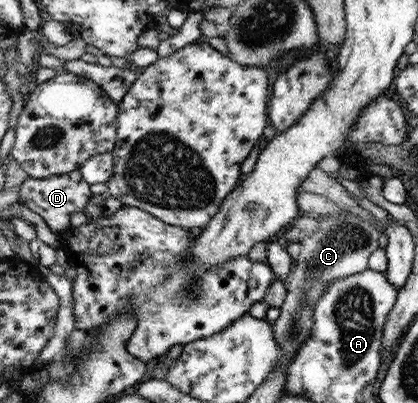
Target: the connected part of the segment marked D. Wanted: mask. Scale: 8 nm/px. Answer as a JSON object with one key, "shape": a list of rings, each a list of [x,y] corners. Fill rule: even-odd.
{"shape":[[[80,169],[71,170],[69,173],[58,176],[49,176],[48,178],[28,177],[20,186],[19,201],[30,208],[32,212],[40,214],[50,230],[58,234],[71,227],[71,216],[75,212],[83,212],[84,206],[90,202],[92,192],[91,184],[88,184],[86,178],[81,174]]]}

